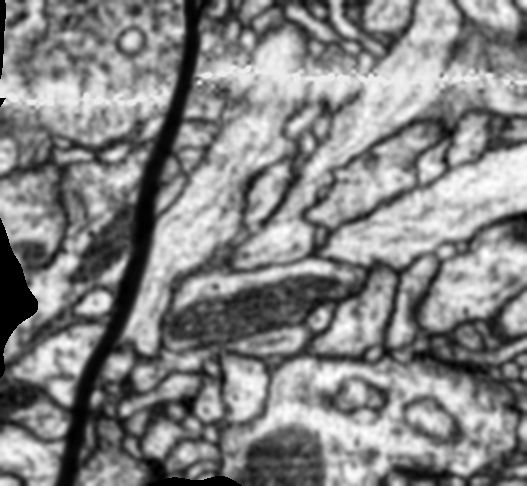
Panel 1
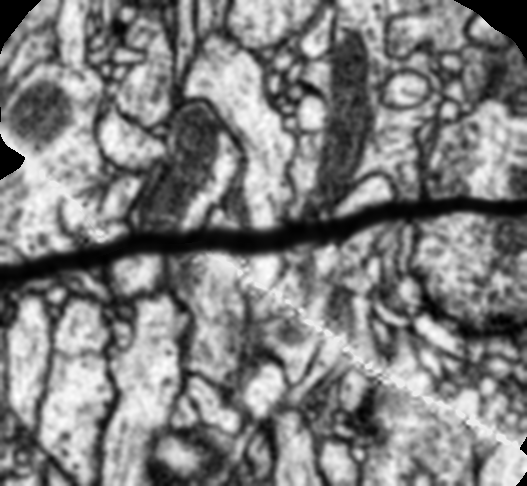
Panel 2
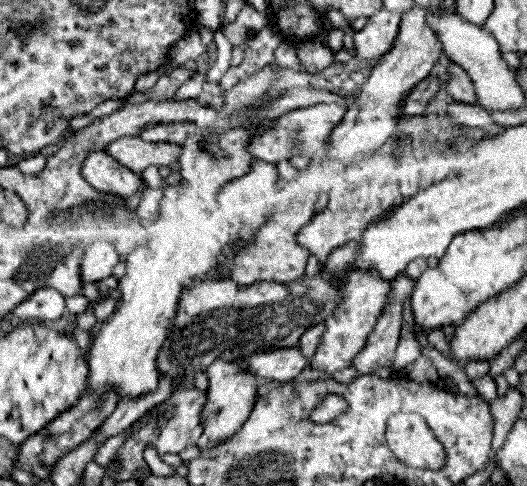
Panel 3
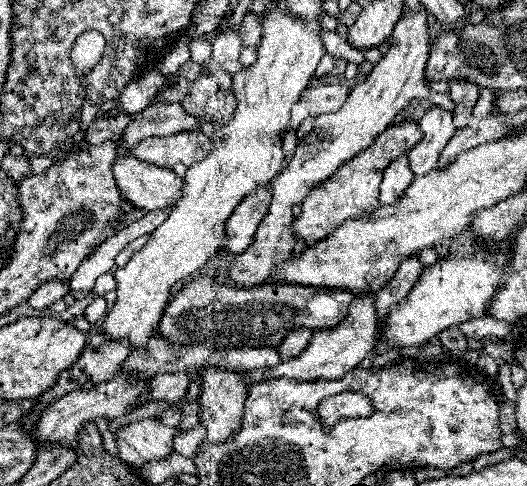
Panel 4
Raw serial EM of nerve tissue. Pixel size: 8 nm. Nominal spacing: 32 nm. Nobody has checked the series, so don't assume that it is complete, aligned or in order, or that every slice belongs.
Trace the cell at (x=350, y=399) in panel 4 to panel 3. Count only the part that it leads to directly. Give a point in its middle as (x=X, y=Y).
(x=331, y=407)

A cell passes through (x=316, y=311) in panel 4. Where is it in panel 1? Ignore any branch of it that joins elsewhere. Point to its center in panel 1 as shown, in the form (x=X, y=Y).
(x=208, y=307)

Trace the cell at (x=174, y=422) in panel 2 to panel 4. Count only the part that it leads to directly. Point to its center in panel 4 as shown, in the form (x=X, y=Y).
(x=437, y=125)

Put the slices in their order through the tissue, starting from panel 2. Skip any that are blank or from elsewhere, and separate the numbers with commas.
2, 3, 1, 4

